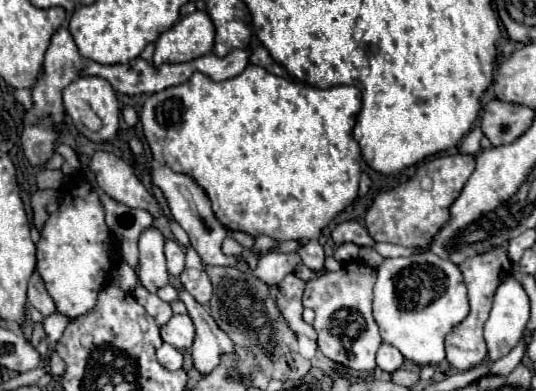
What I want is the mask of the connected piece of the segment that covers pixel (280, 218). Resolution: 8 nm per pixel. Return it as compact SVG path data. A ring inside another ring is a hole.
M249 64L245 72L241 72L235 78L215 82L201 72L195 72L187 82L165 88L157 94L151 94L143 108L141 108L141 124L143 124L143 134L149 142L151 154L159 164L171 166L175 172L189 174L195 178L195 182L207 192L213 212L217 220L227 228L227 230L239 230L247 232L251 236L265 234L273 240L297 240L297 242L307 242L307 240L317 240L323 232L323 228L341 212L345 210L359 192L359 174L361 174L361 150L355 138L351 136L353 126L357 122L357 112L361 110L361 92L359 92L359 108L357 108L357 88L355 86L331 86L331 88L315 88L307 86L301 82L291 82L287 78L279 78L275 74L269 74L261 66Z

